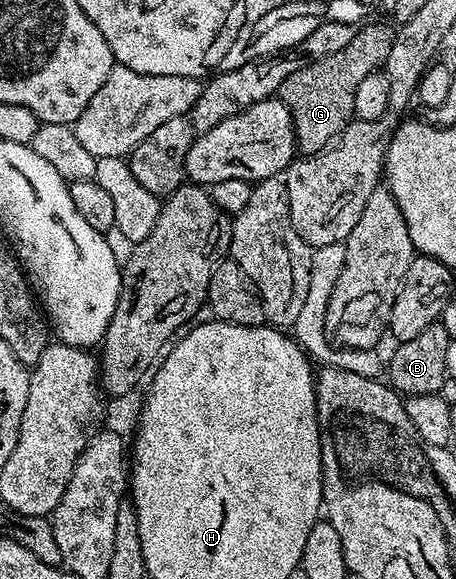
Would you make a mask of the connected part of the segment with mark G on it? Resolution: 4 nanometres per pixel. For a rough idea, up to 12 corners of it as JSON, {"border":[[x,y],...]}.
{"border":[[363,24],[348,47],[292,71],[278,100],[299,154],[355,120],[356,87],[385,66],[395,26]]}

